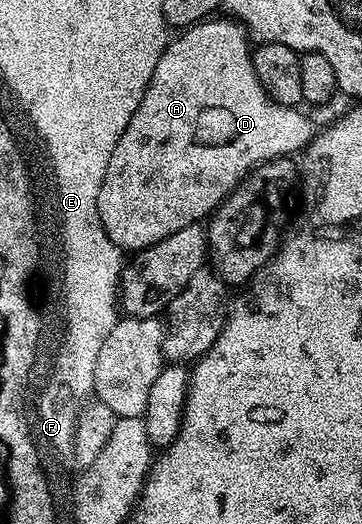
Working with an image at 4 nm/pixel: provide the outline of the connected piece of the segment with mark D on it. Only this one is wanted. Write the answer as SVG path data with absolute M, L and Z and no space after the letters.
M209 16L195 26L187 27L169 41L168 47L150 76L150 88L200 88L200 138L202 138L202 204L136 204L136 154L134 154L134 120L126 124L122 136L110 154L100 179L100 191L96 197L96 208L100 222L104 225L109 239L124 252L139 252L182 228L203 223L208 213L215 211L225 201L224 198L235 186L239 187L244 179L264 162L276 158L295 155L303 151L314 137L314 129L299 109L279 106L269 98L262 88L252 67L253 47L248 46L250 35L235 18Z

